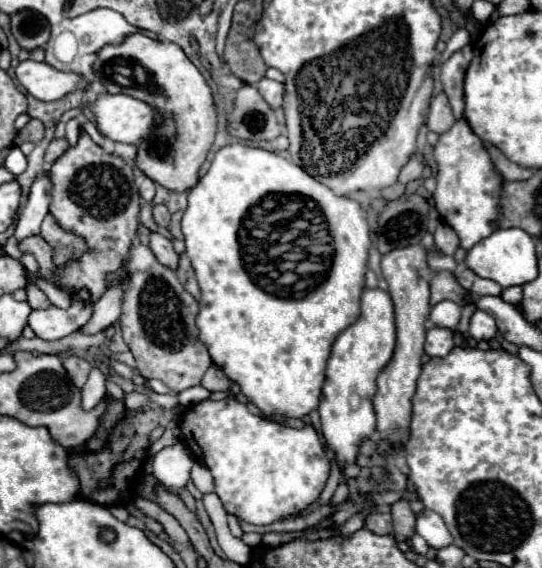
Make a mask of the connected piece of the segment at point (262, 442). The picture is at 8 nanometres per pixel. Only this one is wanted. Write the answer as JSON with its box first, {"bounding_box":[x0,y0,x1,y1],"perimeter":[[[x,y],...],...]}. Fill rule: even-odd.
{"bounding_box":[181,398,329,524],"perimeter":[[[235,398],[203,400],[181,414],[181,434],[189,444],[189,434],[195,444],[195,454],[215,478],[215,494],[221,498],[225,512],[235,514],[239,520],[249,524],[271,524],[279,518],[301,512],[305,506],[315,502],[329,478],[329,458],[323,450],[317,430],[307,424],[303,428],[289,428],[273,420],[255,416],[245,404]]]}

